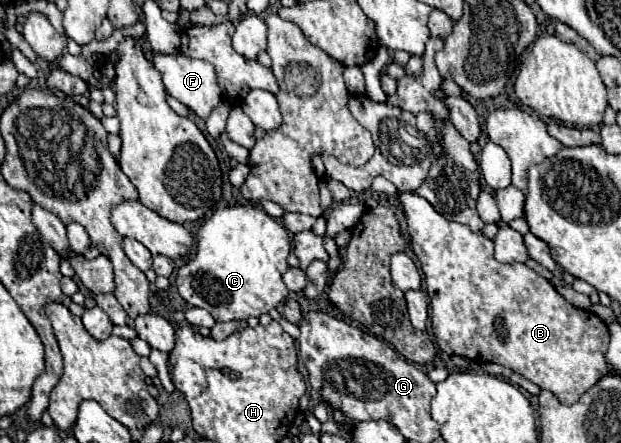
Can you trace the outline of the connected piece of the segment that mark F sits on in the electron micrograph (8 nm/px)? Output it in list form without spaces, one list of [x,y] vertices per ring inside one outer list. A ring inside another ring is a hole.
[[[173,53],[173,55],[153,55],[153,65],[161,73],[167,93],[173,95],[183,105],[187,105],[197,117],[207,119],[211,111],[221,105],[221,89],[215,79],[215,69],[207,61],[189,59],[181,53]]]

